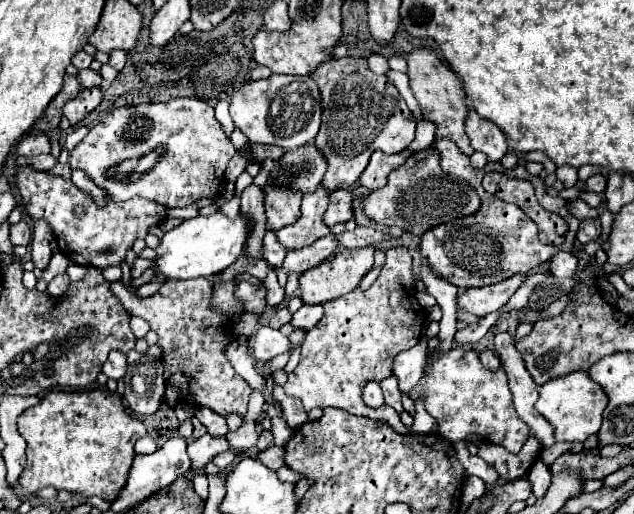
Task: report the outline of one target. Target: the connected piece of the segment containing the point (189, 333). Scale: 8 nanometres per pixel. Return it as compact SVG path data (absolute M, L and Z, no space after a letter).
M189 279L185 283L163 283L151 297L139 297L133 289L127 289L121 281L111 283L111 291L123 303L131 315L143 317L151 329L159 335L161 361L165 367L165 381L179 389L183 403L209 407L213 413L227 417L231 413L245 415L249 405L251 387L231 367L225 347L235 339L231 333L231 321L225 313L211 307L213 287L209 279Z

